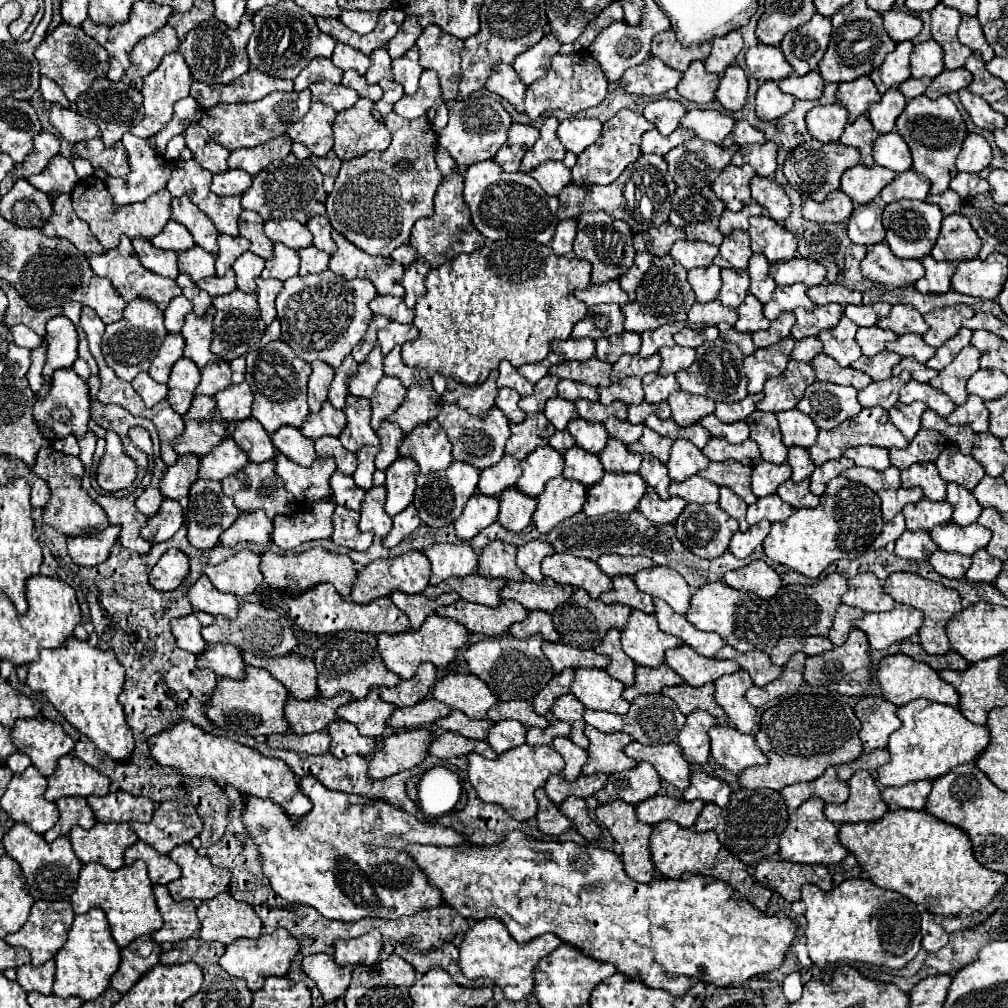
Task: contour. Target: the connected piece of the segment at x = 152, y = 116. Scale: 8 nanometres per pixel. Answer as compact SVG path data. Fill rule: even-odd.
M170 52L168 56L164 56L164 62L160 62L160 66L144 78L142 96L144 96L146 116L140 124L136 124L132 128L132 134L140 136L140 138L150 138L156 132L160 132L168 124L168 120L172 120L174 104L190 94L190 84L192 84L192 78L190 78L190 72L188 72L188 66L186 66L182 54L180 52Z

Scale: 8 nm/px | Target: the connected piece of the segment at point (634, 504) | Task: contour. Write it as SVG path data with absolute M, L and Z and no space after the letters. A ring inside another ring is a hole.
M610 474L588 488L586 504L582 512L586 516L600 516L606 512L628 514L638 508L640 498L646 492L646 482L640 474Z

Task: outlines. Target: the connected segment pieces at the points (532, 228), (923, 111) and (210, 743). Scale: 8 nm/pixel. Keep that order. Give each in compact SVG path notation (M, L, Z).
M482 160L464 170L464 200L472 212L472 224L488 238L530 238L548 244L558 226L558 198L544 194L530 174L506 174L494 160Z
M918 96L906 104L904 112L900 114L900 120L896 120L896 128L906 140L906 144L910 146L914 158L912 168L930 180L932 194L946 192L950 180L958 174L954 166L954 158L958 156L962 142L968 134L956 104L948 96L940 96L938 100L930 100L928 96Z
M178 718L172 722L164 732L154 734L148 738L148 748L152 758L160 766L172 766L176 772L186 776L208 776L214 782L224 780L224 784L234 786L242 794L252 794L258 798L270 798L272 802L280 804L296 822L300 816L310 812L310 800L300 792L298 780L290 768L278 758L264 758L254 748L242 746L234 740L228 740L224 736L212 736L204 732L200 726L196 726L188 718Z

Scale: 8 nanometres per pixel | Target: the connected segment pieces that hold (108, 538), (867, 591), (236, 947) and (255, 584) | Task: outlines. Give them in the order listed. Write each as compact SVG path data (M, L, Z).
M108 526L106 530L90 536L68 538L68 554L78 566L98 566L104 560L108 560L118 534L118 526Z
M860 574L848 580L844 604L860 608L864 612L888 612L894 608L896 602L884 592L884 584L878 576Z
M278 928L272 934L262 934L258 938L238 938L238 940L234 940L232 944L226 946L218 964L230 976L246 980L248 988L254 992L254 990L262 988L262 984L268 976L286 976L286 972L290 968L290 962L296 956L298 948L300 948L298 940L292 934L288 934L284 928Z
M242 550L216 566L204 568L204 574L220 592L236 596L254 594L262 584L260 556L248 550Z

